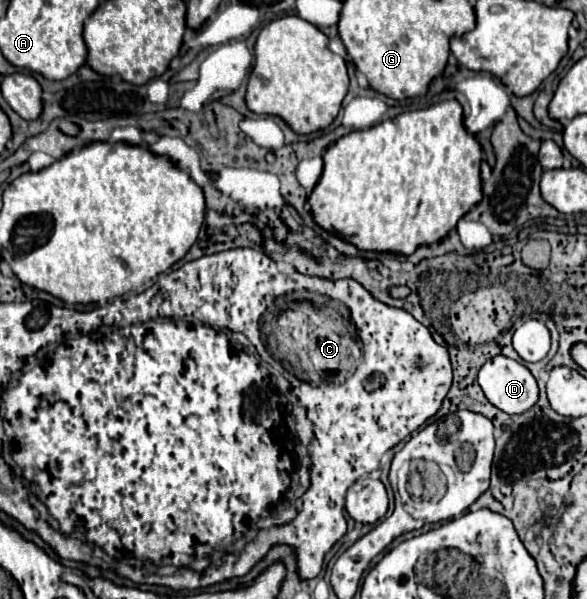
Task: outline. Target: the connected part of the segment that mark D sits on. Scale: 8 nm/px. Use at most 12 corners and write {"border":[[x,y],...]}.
{"border":[[503,355],[481,367],[489,403],[511,415],[539,399],[531,371]]}

